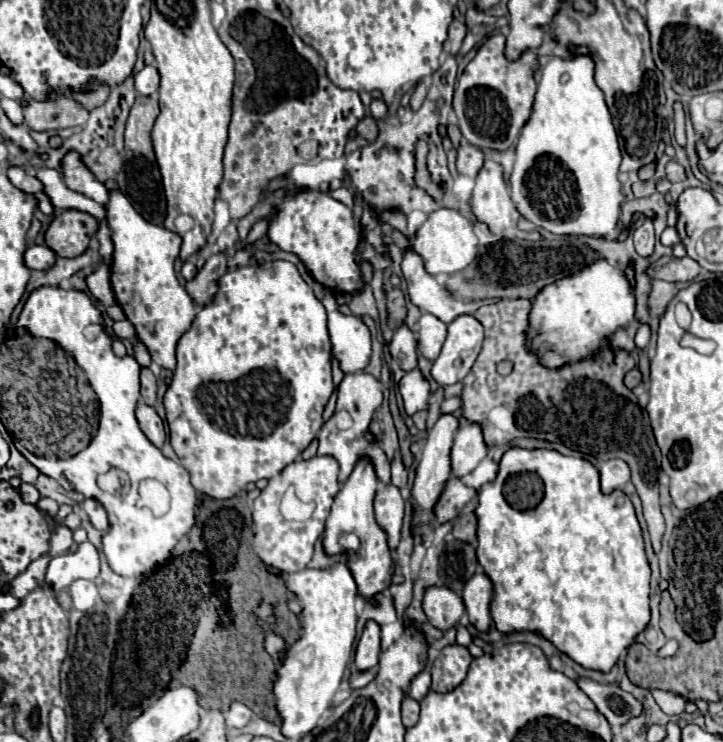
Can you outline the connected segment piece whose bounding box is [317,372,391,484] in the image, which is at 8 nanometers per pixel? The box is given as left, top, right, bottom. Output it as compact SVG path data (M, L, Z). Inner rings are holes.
M355 372L355 374L345 374L345 378L341 380L341 384L337 386L337 410L335 410L335 416L329 418L317 440L319 440L319 450L317 454L327 454L327 456L333 456L341 470L339 470L339 480L347 480L349 474L353 472L355 464L359 458L367 456L373 466L375 466L375 474L382 483L388 484L391 482L391 464L387 454L383 452L381 448L381 442L371 434L369 430L369 424L373 420L373 414L381 408L383 404L383 390L381 390L381 382L367 374L367 372ZM341 414L347 414L349 416L349 422L347 422L347 428L341 428L337 420L341 420ZM387 480L387 482L385 482Z

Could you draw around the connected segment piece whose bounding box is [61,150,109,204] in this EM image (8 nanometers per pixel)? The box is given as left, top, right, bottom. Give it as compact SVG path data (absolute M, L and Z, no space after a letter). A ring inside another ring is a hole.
M69 150L63 160L61 160L61 178L65 182L67 188L85 194L87 198L93 198L95 202L107 204L107 188L103 186L103 182L99 182L93 172L85 166L83 158L79 156L79 152Z

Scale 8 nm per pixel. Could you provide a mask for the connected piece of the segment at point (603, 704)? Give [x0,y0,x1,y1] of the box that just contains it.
[577,676,641,726]

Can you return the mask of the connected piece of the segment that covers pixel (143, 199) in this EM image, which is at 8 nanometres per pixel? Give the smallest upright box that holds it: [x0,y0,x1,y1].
[117,96,165,226]

